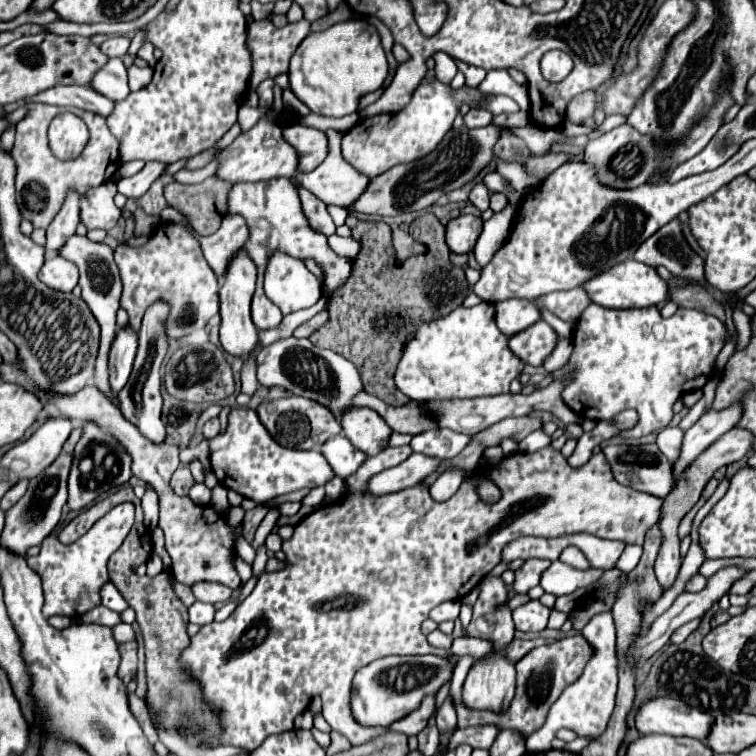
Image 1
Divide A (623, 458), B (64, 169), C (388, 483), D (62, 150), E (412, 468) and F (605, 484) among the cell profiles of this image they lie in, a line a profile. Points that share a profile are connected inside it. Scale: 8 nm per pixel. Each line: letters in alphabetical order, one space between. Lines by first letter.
A
B
C E
D
F

